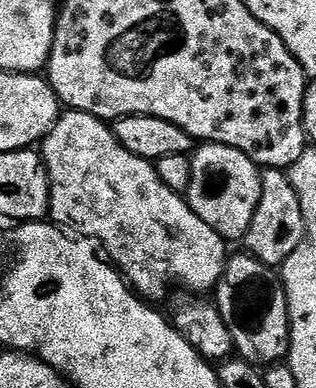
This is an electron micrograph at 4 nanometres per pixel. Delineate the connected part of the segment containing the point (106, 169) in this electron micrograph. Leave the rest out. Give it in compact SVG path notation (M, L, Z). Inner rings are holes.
M76 111L62 112L44 141L40 142L39 152L49 176L48 216L52 224L96 243L102 250L105 248L112 264L138 297L149 303L158 303L170 296L172 285L182 285L185 288L182 290L193 295L208 294L208 289L209 292L216 290L227 260L226 238L207 227L207 223L191 211L188 200L171 191L171 187L159 179L154 162L127 151L101 118Z

